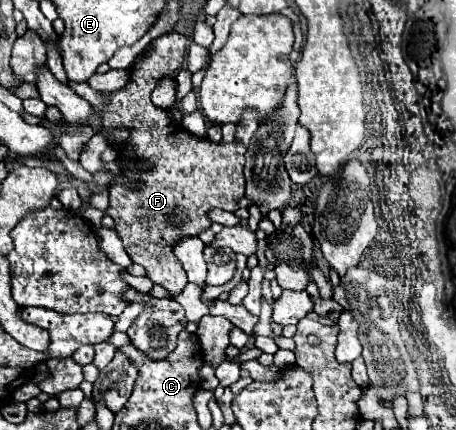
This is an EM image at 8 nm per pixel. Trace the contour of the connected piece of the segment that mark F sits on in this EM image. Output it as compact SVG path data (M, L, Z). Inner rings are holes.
M168 32L148 46L144 56L132 66L130 70L130 82L116 90L110 92L106 98L106 104L96 112L100 118L102 128L128 128L130 138L118 146L118 152L130 160L142 160L150 164L148 170L144 168L124 168L122 174L128 178L126 182L116 182L110 186L110 204L106 214L112 216L116 222L116 232L120 240L124 242L124 248L128 256L132 258L134 264L140 264L146 268L148 278L168 290L170 294L180 294L184 286L188 284L186 272L182 272L182 264L178 264L178 258L174 254L174 246L182 238L196 238L202 230L210 228L212 220L208 218L208 212L212 208L222 208L236 212L238 210L238 200L244 198L244 154L246 146L238 140L234 142L210 142L208 138L198 138L190 134L180 122L174 122L168 116L168 110L158 108L150 100L150 90L156 86L162 78L166 76L176 76L176 72L184 66L184 58L188 52L188 38L178 32ZM130 182L140 182L140 188L130 188Z

